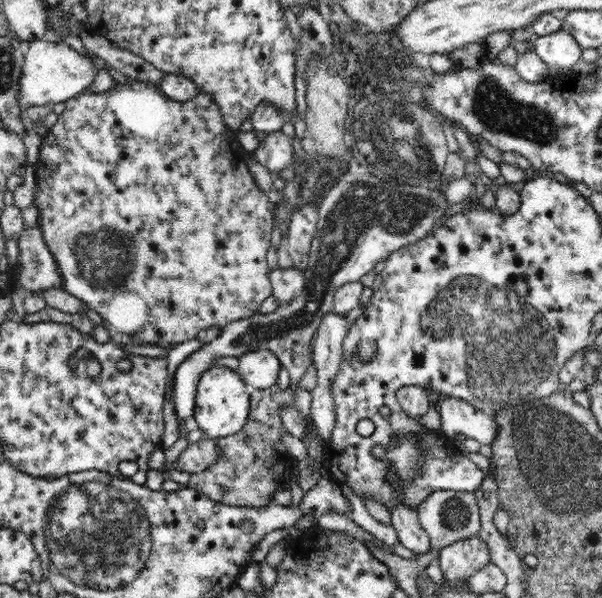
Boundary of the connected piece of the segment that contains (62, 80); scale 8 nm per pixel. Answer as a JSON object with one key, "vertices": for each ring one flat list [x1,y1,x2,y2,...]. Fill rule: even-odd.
{"vertices":[[37,39,29,42,29,49,20,75,20,91,17,92,17,105,21,111,32,106,53,106,66,102,92,85,96,75,94,63,68,44]]}

